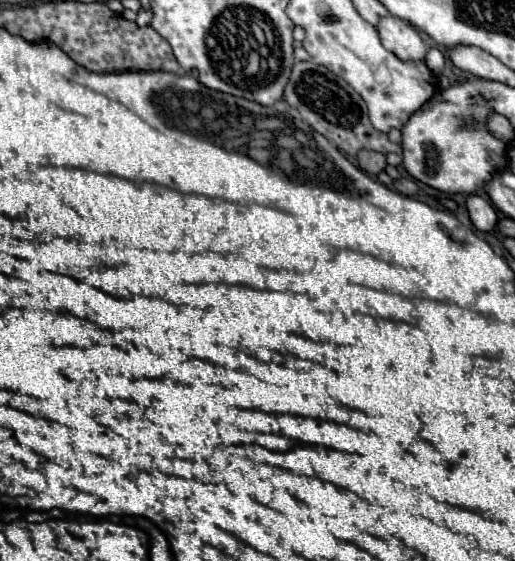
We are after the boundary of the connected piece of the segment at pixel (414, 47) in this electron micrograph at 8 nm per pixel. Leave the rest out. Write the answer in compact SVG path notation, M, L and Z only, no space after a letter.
M382 16L378 22L378 34L382 44L402 60L424 60L428 52L418 30L398 16Z

